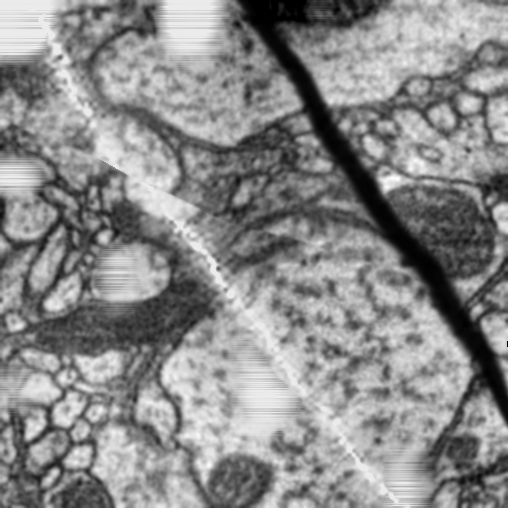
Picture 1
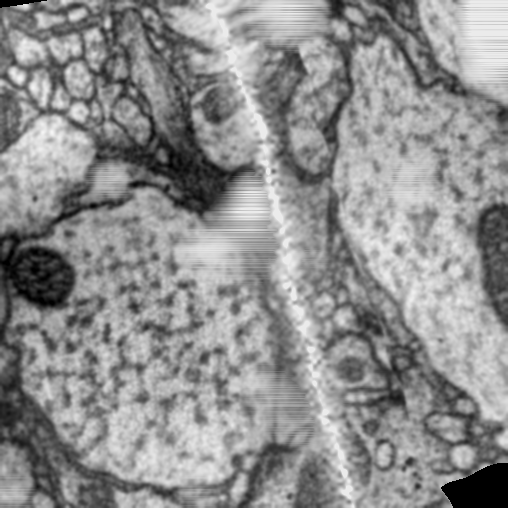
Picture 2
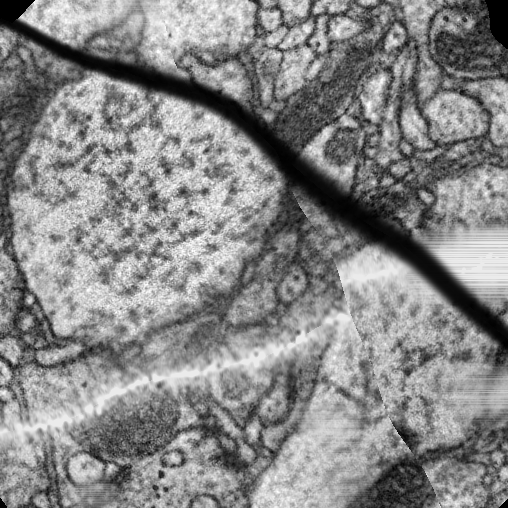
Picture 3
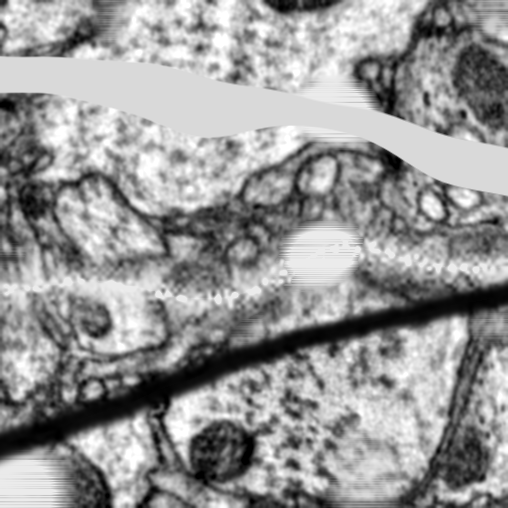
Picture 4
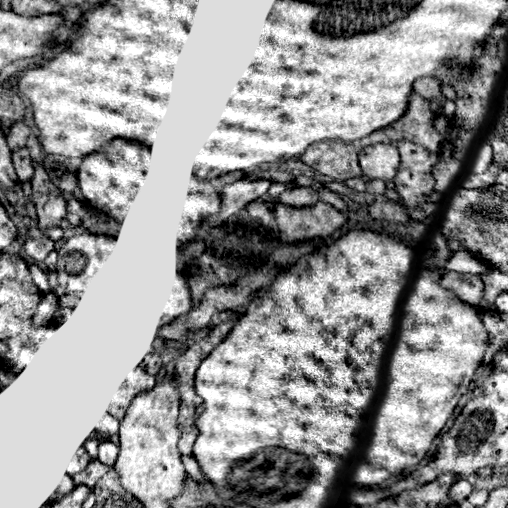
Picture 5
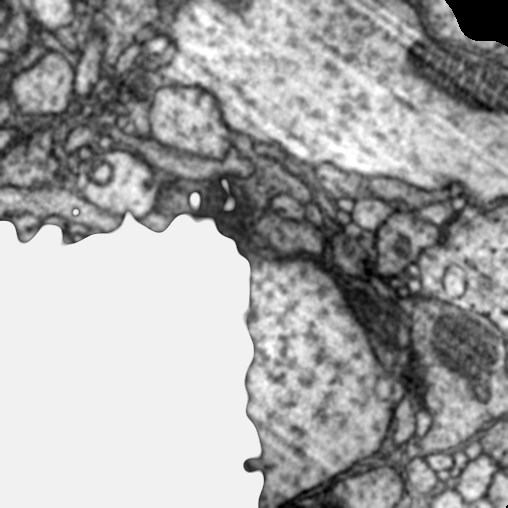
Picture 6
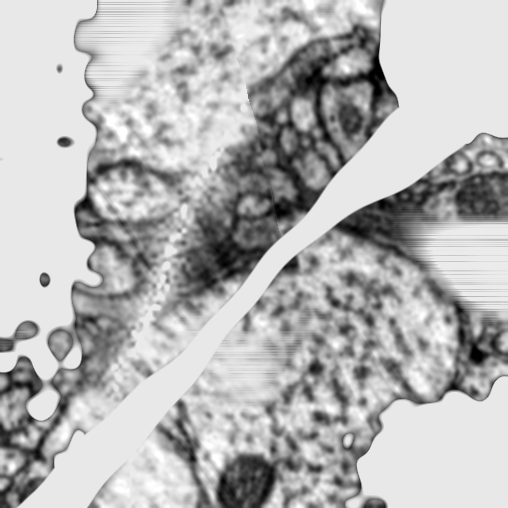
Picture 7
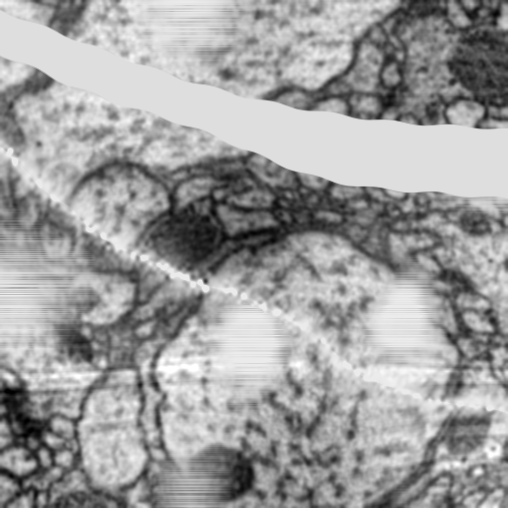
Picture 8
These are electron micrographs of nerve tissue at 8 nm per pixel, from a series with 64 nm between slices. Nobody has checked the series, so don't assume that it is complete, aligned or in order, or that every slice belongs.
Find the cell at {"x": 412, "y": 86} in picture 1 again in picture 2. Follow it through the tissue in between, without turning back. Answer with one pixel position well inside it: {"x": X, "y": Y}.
{"x": 463, "y": 406}

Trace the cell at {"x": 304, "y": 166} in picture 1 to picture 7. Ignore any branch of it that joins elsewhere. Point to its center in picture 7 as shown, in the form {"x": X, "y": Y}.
{"x": 313, "y": 172}

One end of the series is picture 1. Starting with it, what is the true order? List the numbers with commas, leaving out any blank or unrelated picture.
1, 3, 2, 7, 6, 4, 5, 8

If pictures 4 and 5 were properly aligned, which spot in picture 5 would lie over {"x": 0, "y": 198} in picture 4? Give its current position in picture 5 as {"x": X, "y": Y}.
{"x": 23, "y": 167}

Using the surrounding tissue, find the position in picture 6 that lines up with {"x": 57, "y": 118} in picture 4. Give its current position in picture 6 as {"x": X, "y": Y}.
{"x": 187, "y": 24}

